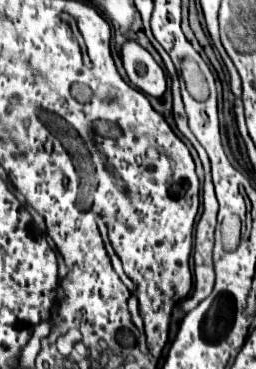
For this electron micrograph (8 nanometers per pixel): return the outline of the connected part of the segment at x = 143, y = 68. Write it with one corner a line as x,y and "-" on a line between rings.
125,42
121,48
123,68
131,80
131,84
143,90
147,96
163,96
165,92
165,72
153,60
153,56
141,48
137,42

